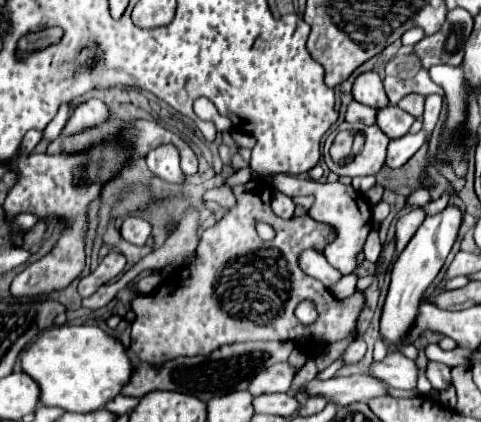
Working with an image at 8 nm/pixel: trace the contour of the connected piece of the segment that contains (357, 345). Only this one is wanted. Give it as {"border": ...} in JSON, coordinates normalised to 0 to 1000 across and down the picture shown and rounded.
{"border":[[[740,799],[740,803],[719,822],[719,832],[707,841],[707,851],[715,855],[715,865],[740,865],[740,860],[757,846],[757,836],[761,836],[761,813],[757,813],[748,799]]]}

